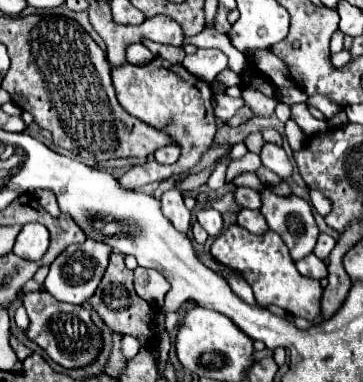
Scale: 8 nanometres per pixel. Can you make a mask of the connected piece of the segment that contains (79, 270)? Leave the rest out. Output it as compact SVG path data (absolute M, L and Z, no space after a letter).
M86 239L82 245L70 245L50 265L50 273L44 281L46 291L52 293L58 301L76 303L76 305L86 303L94 295L94 291L96 291L96 287L98 287L98 283L100 283L100 279L106 271L110 251L112 249L106 243L100 243L100 241L94 241L94 239Z

